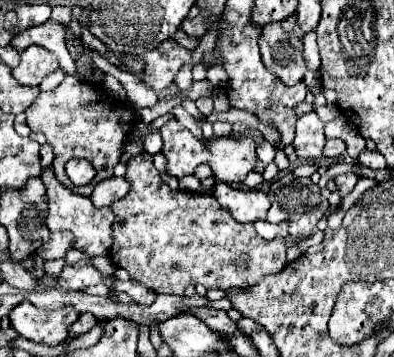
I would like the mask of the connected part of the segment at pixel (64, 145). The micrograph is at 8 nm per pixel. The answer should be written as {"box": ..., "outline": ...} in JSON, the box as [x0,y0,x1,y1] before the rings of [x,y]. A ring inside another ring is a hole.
{"box":[25,75,131,197],"outline":[[[67,75],[63,83],[53,89],[53,91],[41,91],[39,97],[31,103],[31,107],[25,111],[27,115],[27,125],[31,131],[41,131],[47,137],[47,143],[53,147],[55,159],[53,159],[53,171],[55,177],[59,179],[61,185],[71,189],[77,195],[89,197],[93,187],[103,181],[113,177],[113,167],[119,163],[119,157],[123,153],[125,143],[131,137],[131,131],[123,131],[121,123],[117,123],[121,115],[121,103],[119,99],[107,91],[107,89],[97,89],[95,85],[87,81],[79,81],[75,75]],[[69,159],[87,159],[97,175],[91,185],[85,187],[75,187],[69,177],[65,175],[65,163]]]}

